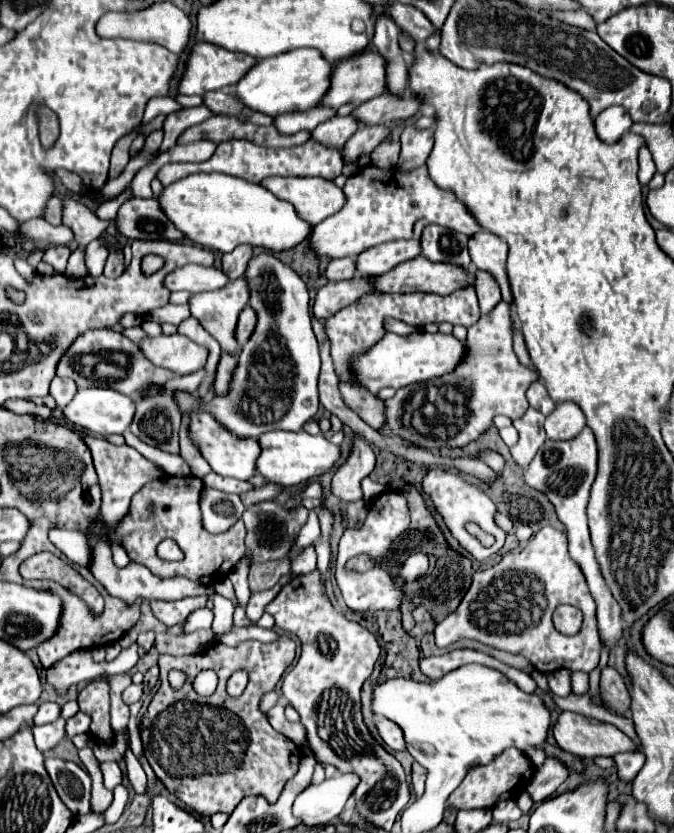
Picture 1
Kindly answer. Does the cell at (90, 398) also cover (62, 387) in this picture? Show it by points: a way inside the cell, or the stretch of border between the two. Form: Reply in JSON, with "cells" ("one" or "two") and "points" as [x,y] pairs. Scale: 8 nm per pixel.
{"cells":"two","points":[[63,409],[73,400],[73,397],[79,392],[79,389]]}

